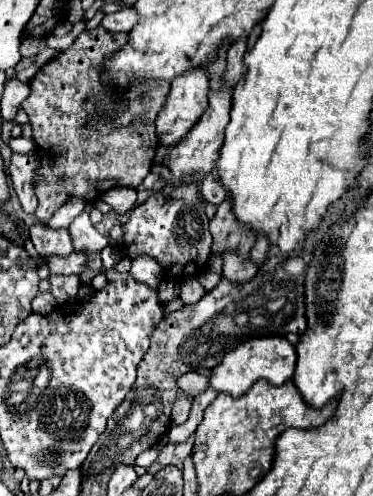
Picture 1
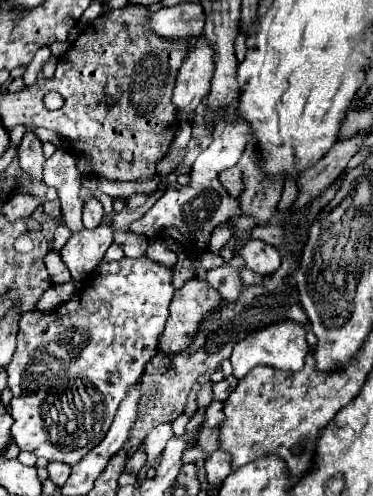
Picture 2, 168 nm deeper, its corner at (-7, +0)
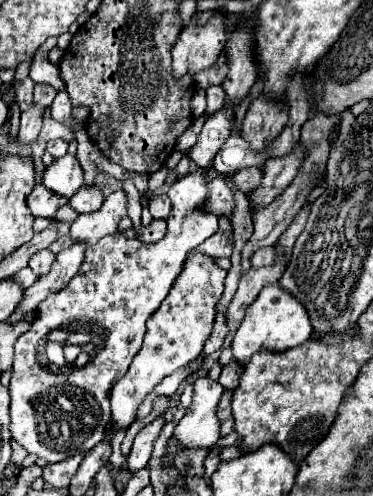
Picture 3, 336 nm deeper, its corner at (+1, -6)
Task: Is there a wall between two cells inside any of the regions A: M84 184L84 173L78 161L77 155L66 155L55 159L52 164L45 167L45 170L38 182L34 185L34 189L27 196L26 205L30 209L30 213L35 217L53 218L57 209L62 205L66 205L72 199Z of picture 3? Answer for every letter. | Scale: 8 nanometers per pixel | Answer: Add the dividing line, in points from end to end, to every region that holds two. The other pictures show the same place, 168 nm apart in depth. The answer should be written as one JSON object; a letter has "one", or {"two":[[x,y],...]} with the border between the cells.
{"A":{"two":[[38,181],[57,195],[69,200]]}}

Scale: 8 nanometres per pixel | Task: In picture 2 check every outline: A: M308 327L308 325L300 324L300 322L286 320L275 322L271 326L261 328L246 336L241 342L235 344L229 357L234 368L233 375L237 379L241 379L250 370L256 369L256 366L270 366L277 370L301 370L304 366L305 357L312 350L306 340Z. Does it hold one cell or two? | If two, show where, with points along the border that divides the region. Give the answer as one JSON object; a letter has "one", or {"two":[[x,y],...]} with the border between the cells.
{"A":"one"}

